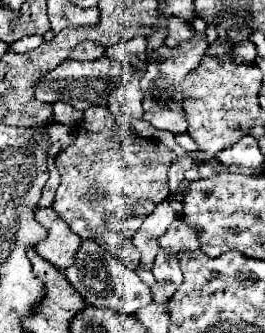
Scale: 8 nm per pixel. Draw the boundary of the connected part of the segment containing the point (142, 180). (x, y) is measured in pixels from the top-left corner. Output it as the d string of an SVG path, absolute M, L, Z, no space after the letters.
M103 106L87 108L83 114L85 118L77 128L73 144L55 158L61 184L51 208L77 236L95 240L111 256L129 262L129 268L135 270L139 264L139 250L133 246L131 238L153 212L155 204L169 196L167 170L175 154L161 142L117 126L113 114Z

